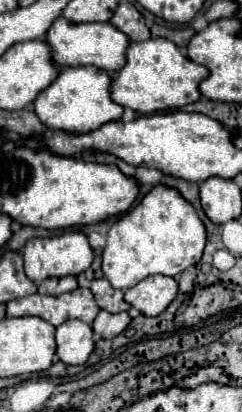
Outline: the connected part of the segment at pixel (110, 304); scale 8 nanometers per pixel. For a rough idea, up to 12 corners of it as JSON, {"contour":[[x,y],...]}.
{"contour":[[94,279],[90,291],[108,313],[130,309],[120,289],[106,279]]}

